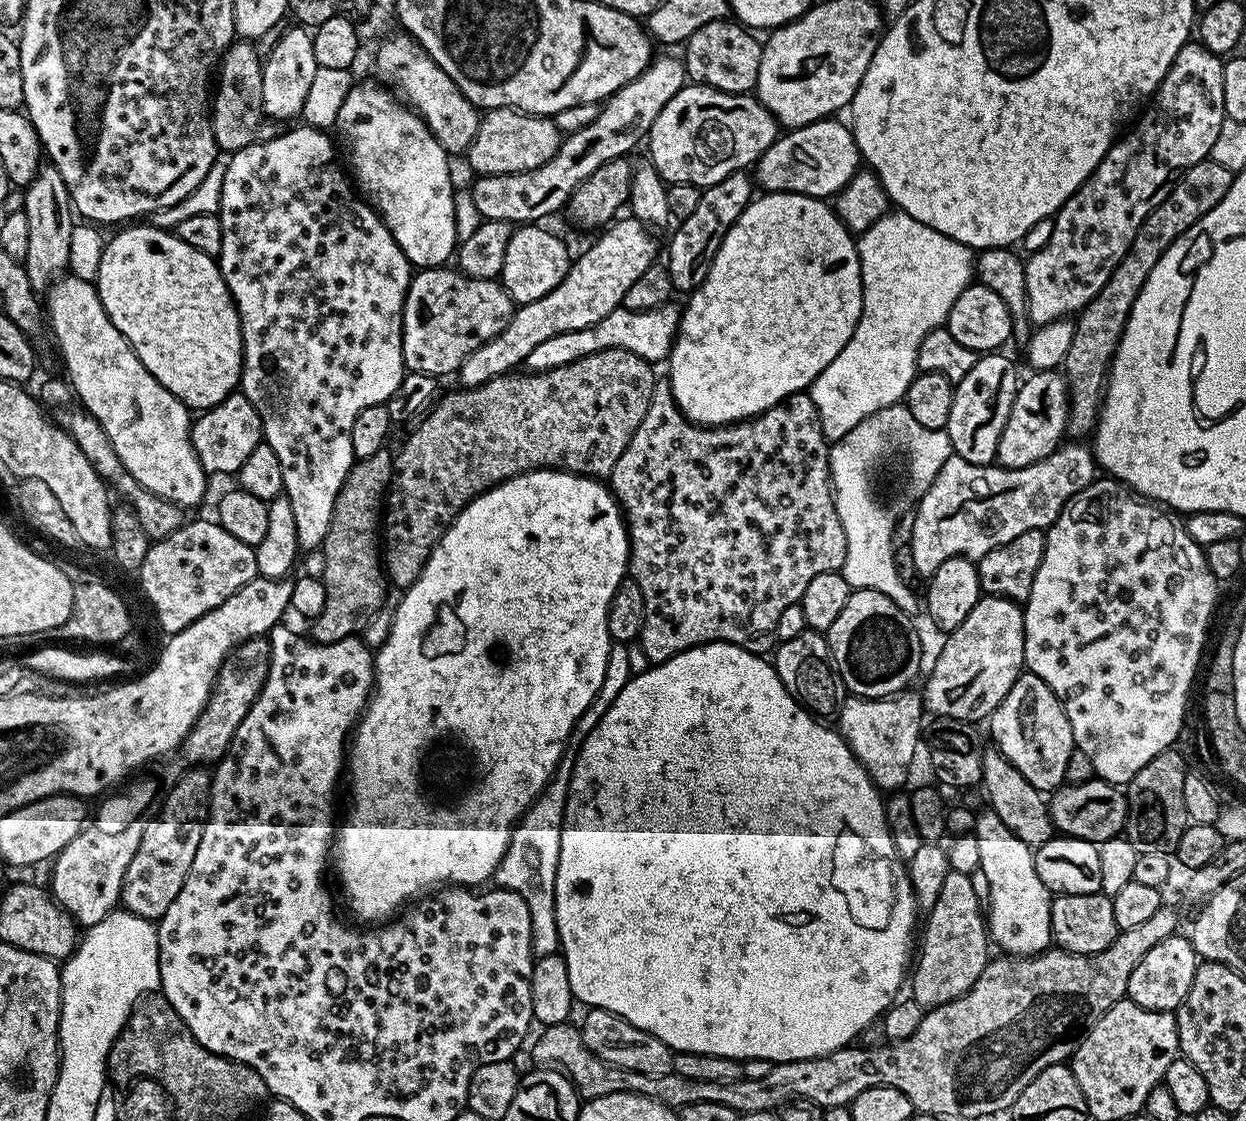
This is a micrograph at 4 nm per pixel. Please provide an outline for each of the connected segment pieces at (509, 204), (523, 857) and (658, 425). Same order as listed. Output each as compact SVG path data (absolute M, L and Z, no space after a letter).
M657 55L647 70L634 78L626 86L622 86L615 94L603 101L598 118L582 130L567 133L561 139L558 154L550 158L542 166L525 172L501 172L499 176L475 177L470 187L473 202L478 214L484 220L504 220L513 226L523 226L543 221L543 216L565 207L574 190L598 166L606 166L606 162L619 160L629 155L628 151L636 143L643 141L654 126L654 118L662 114L662 106L678 94L686 83L683 59L672 56Z
M565 754L556 767L556 772L548 781L547 788L540 793L528 811L520 817L508 843L506 854L496 869L495 883L511 892L522 894L526 906L530 906L530 926L532 927L532 950L537 957L554 955L560 947L556 903L554 902L554 882L558 874L558 854L560 853L560 830L564 823L564 803L568 797L568 783L572 777L572 767L576 757Z
M666 382L657 383L646 410L646 418L642 418L634 438L630 438L626 450L622 450L622 458L618 458L610 477L612 494L620 505L620 511L624 513L624 523L628 525L628 572L631 580L642 586L642 598L646 598L646 618L638 644L644 647L644 656L648 662L660 664L700 644L736 644L748 652L771 653L777 643L778 618L786 611L786 606L800 603L802 594L806 594L806 586L810 586L811 580L818 578L818 574L830 574L843 569L846 562L846 530L842 530L842 522L832 497L829 447L830 442L824 437L818 410L807 391L787 396L781 404L776 404L750 420L705 426L693 424L685 418L676 405L676 399L672 397L672 387Z

